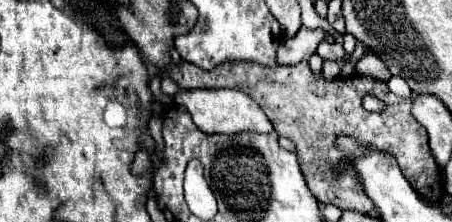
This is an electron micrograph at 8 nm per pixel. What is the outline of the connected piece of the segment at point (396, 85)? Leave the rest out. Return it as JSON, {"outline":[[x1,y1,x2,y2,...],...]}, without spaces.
{"outline":[[388,79,388,89,390,89,394,95,398,95,398,97,402,97,402,91,402,98,411,97,411,89,409,88,406,81,402,82,402,79]]}

